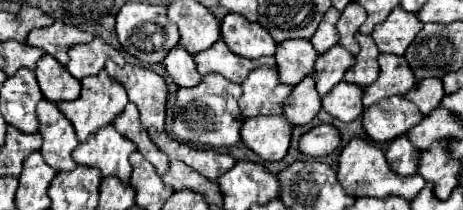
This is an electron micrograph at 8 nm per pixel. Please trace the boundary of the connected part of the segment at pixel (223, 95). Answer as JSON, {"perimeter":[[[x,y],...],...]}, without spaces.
{"perimeter":[[[206,74],[202,82],[194,88],[180,88],[174,102],[174,124],[172,136],[180,144],[192,148],[228,148],[240,142],[240,126],[244,116],[238,108],[238,98],[242,90],[238,84],[220,78],[218,74]]]}

